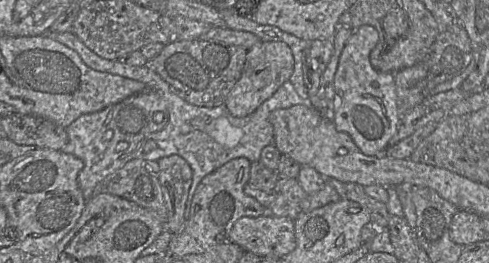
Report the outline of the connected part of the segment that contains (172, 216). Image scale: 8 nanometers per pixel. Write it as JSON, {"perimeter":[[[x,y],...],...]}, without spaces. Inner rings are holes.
{"perimeter":[[[179,155],[162,157],[157,174],[167,208],[165,230],[178,233],[185,224],[184,211],[192,182],[192,169]]]}

